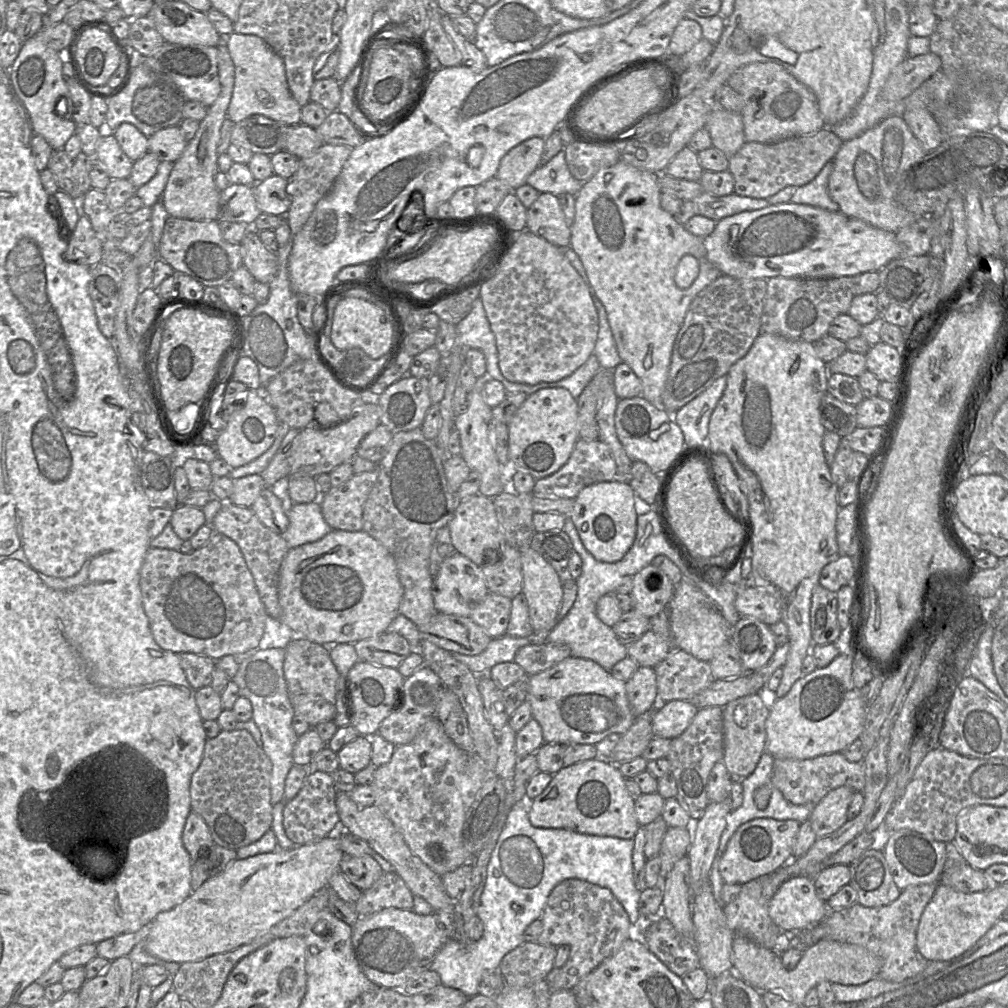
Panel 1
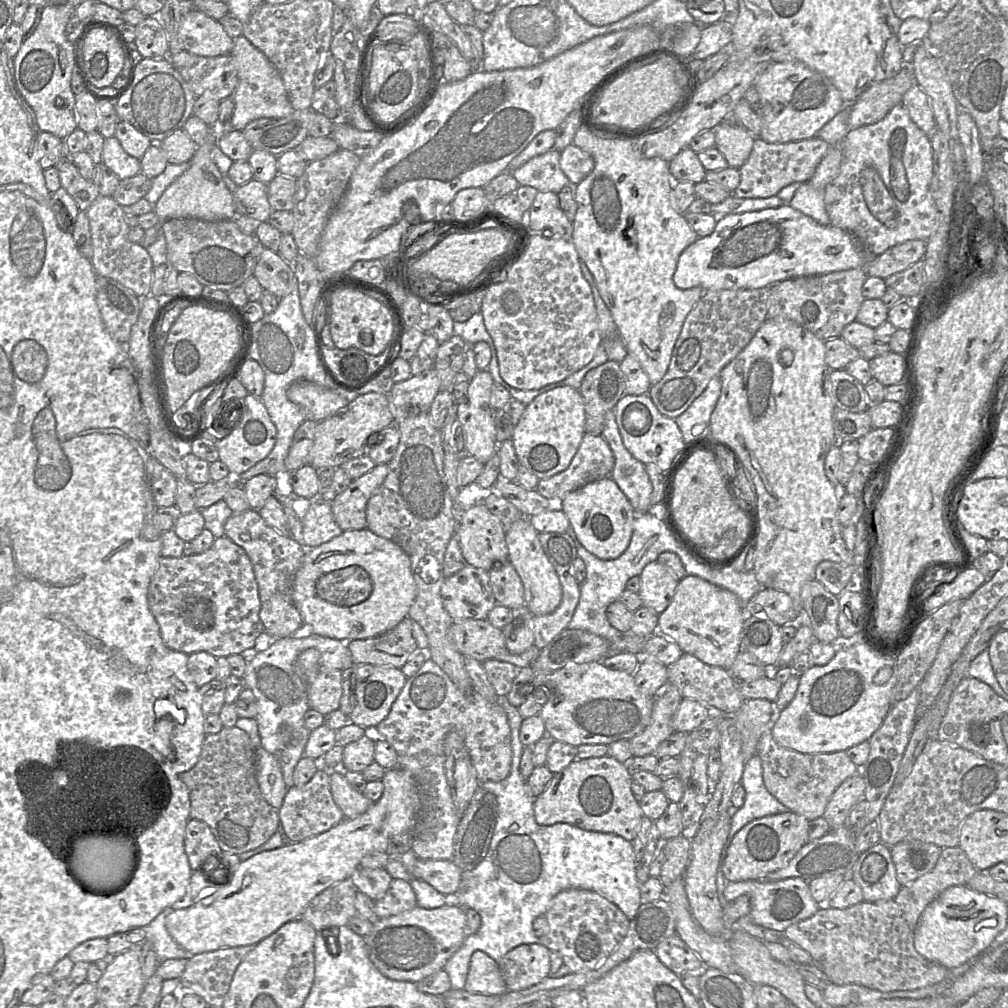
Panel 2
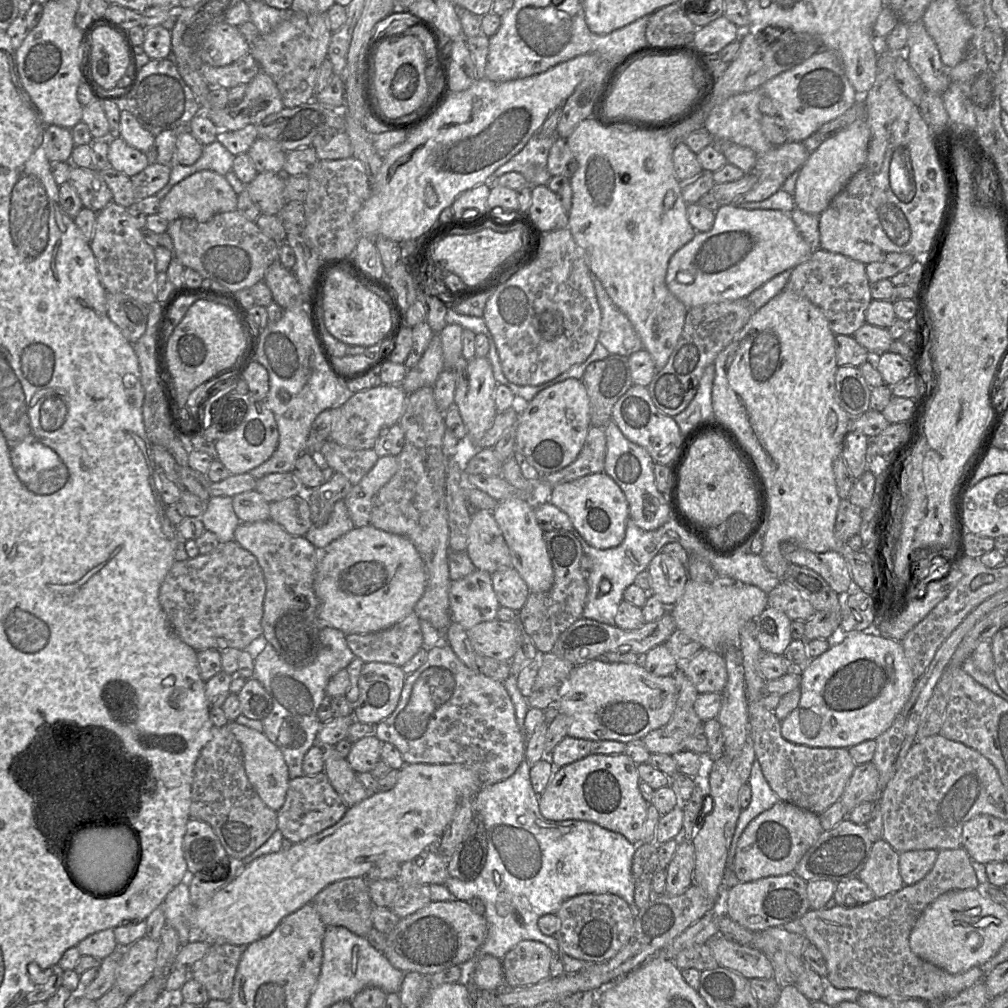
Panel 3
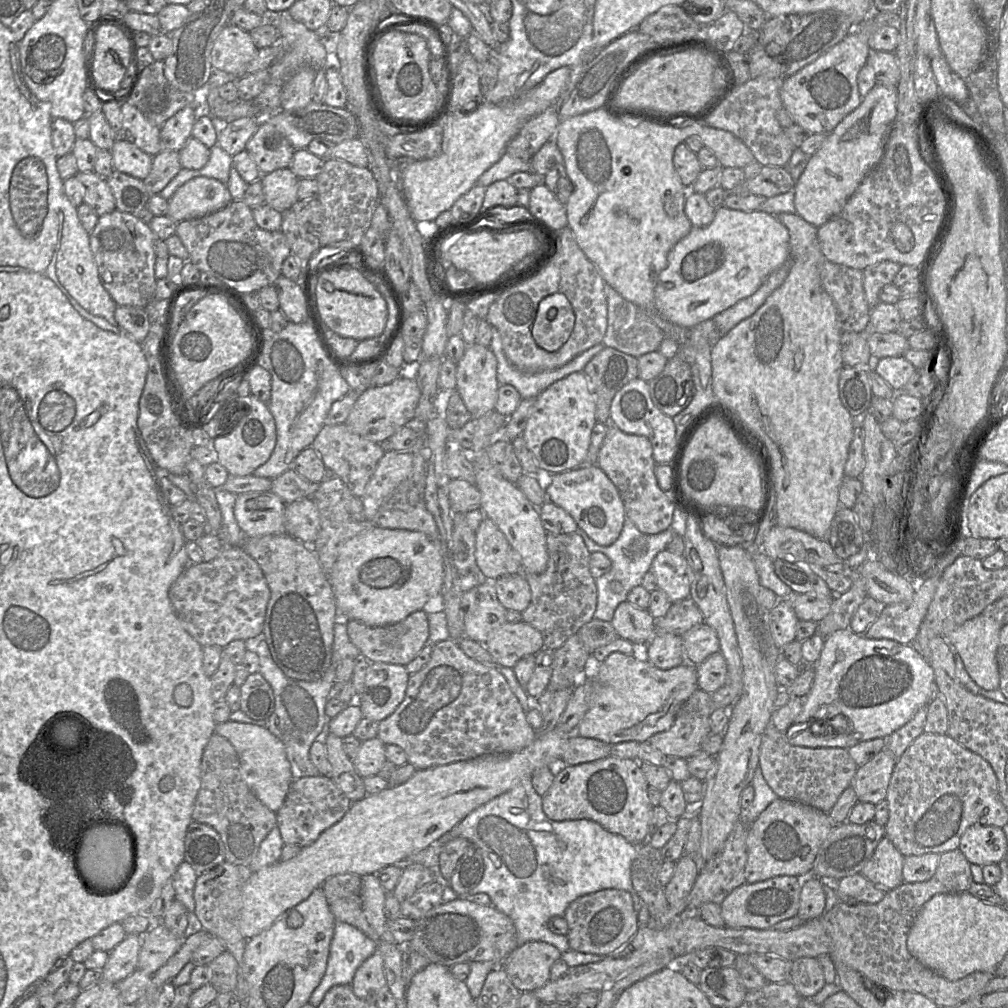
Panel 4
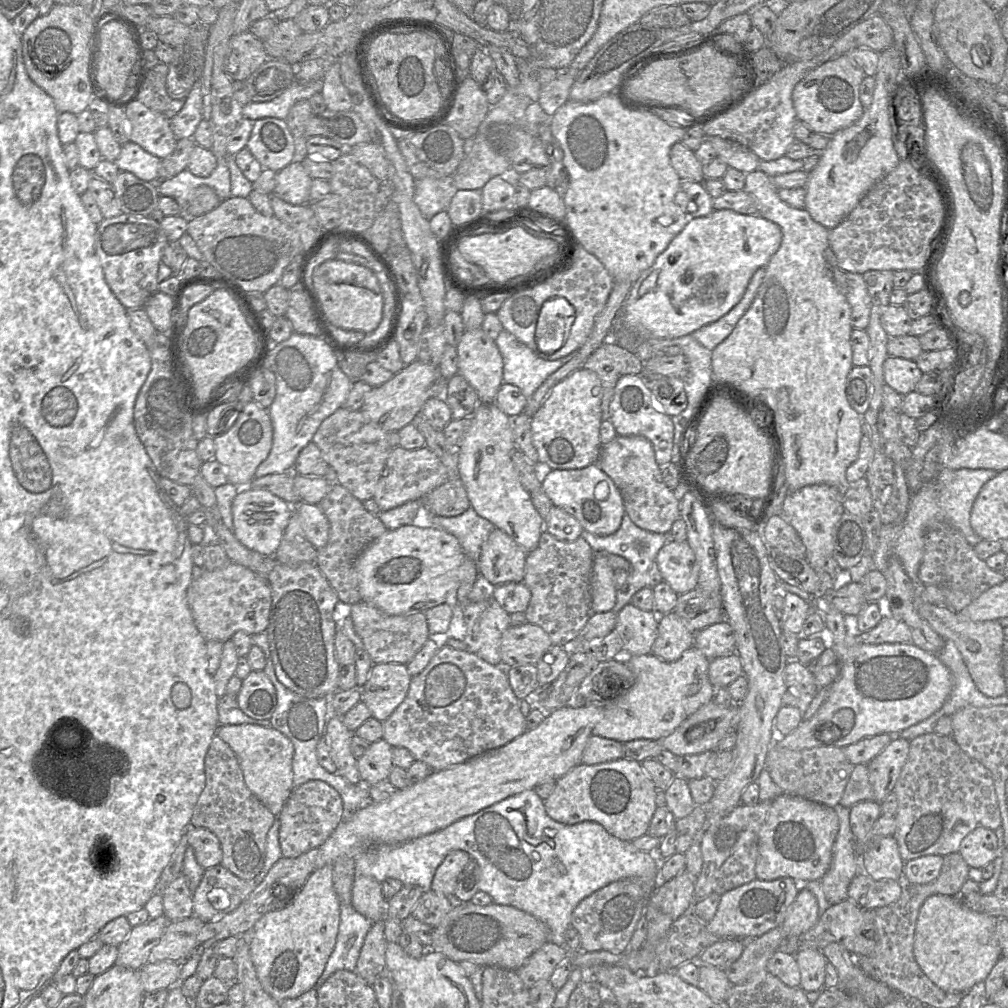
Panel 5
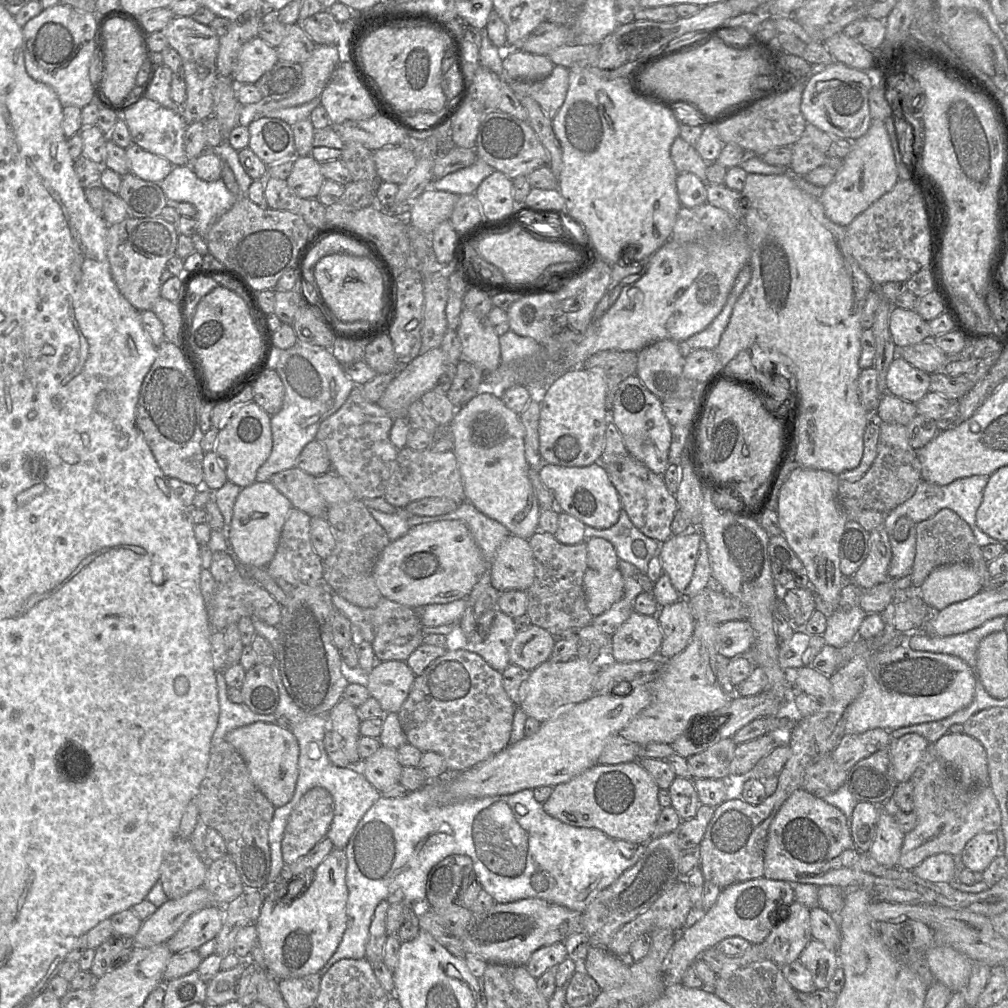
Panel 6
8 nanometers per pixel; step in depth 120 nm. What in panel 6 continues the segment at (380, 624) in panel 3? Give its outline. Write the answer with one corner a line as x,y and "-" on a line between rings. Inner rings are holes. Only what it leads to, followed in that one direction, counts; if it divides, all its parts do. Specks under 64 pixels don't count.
441,520
430,523
423,523
414,527
411,527
409,531
397,540
390,541
390,543
383,549
379,555
374,567
374,578
382,596
389,600
395,601
414,610
421,610
424,606
429,604
445,604
453,602
458,599
466,599
471,593
475,584
479,581
481,576
486,570
486,561
482,555
482,552
475,542
467,525
461,520

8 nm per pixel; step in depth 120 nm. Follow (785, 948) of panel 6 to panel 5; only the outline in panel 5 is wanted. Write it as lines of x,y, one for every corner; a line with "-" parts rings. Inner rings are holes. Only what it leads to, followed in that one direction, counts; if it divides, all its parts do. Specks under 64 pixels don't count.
801,887
781,924
784,938
806,932
817,923
819,917
815,895
807,888

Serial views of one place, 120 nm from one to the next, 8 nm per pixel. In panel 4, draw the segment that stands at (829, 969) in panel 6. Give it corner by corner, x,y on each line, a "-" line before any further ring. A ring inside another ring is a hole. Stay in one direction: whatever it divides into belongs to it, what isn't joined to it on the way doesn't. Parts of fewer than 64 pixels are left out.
801,957
791,962
789,981
802,998
811,998
826,984
817,958

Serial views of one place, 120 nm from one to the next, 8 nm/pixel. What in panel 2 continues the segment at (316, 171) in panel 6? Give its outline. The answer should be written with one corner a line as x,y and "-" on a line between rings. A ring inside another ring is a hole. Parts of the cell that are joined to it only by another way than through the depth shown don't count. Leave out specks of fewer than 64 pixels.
252,179
238,186
232,194
236,213
259,223
268,221
273,209
268,201
267,184

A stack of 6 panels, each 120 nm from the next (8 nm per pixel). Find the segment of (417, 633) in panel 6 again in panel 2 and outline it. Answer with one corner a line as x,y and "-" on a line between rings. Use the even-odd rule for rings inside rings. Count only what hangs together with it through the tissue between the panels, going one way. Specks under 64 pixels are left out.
407,616
395,628
379,636
348,641
347,645
351,652
354,665
371,664
399,669
403,667
419,651
413,637
412,622
413,620

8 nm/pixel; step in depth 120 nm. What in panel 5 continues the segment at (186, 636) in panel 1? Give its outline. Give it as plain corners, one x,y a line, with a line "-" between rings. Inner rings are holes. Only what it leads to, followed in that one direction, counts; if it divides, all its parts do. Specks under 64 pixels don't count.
231,561
223,568
205,570
199,579
193,580
187,601
194,623
206,641
225,643
238,631
253,636
263,633
269,626
272,592
268,582
250,569

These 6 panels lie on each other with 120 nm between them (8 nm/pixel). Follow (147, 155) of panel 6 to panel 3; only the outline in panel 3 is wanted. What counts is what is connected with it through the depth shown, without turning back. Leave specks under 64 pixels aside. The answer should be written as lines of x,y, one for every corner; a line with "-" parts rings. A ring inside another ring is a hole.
121,137
109,139
108,160
111,167
129,177
149,165
147,154
129,146

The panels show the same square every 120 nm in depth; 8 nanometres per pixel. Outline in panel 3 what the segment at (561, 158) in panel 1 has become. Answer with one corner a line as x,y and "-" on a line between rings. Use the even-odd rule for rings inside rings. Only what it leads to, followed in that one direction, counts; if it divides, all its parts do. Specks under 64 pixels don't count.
535,133
519,153
493,173
493,178
508,172
518,172
531,187
547,185
552,177
547,169
548,155
556,137
538,136

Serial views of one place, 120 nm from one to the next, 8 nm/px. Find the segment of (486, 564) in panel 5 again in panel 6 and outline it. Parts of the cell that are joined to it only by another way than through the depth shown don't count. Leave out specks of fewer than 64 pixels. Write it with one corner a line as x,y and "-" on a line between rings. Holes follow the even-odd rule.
508,535
500,544
491,567
491,585
499,592
527,591
535,578
535,561
529,540

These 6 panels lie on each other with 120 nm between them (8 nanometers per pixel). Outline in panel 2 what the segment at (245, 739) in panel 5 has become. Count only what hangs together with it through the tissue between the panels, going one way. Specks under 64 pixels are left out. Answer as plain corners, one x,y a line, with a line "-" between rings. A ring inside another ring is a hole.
260,746
255,750
255,769
261,794
269,805
279,810
288,790
279,762

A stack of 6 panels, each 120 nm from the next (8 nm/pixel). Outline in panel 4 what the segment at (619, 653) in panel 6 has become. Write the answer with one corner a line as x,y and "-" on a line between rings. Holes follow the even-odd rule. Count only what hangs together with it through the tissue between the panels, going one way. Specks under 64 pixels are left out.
623,601
617,606
610,623
618,637
637,647
644,647
655,634
655,621
648,609
640,609

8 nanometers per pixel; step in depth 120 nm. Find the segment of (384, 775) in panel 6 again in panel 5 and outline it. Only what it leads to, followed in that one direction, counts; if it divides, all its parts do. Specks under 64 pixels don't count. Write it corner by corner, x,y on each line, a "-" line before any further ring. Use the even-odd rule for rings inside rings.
380,739
370,743
365,753
357,759
358,771
365,786
388,780
394,766
392,749
387,741

